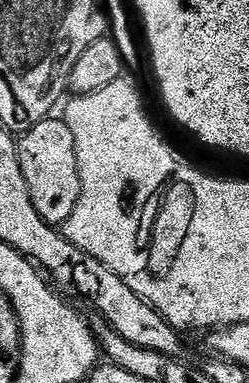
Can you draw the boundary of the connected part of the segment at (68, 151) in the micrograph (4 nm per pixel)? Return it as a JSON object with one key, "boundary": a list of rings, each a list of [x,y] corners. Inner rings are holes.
{"boundary":[[[47,118],[41,120],[32,130],[21,133],[17,141],[20,170],[24,170],[24,182],[28,182],[28,194],[32,198],[32,206],[51,226],[65,225],[66,219],[76,210],[80,198],[80,170],[76,162],[76,142],[72,142],[72,130],[68,130],[65,119]]]}

